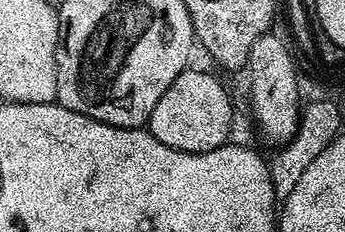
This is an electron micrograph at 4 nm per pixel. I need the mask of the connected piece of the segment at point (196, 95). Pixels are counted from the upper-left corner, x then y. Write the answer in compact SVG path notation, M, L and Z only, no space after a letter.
M186 70L167 86L163 98L149 115L148 131L159 142L184 152L209 152L230 139L230 117L234 113L232 102L222 81L209 72Z

